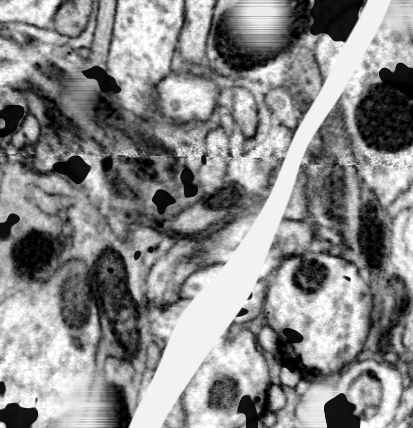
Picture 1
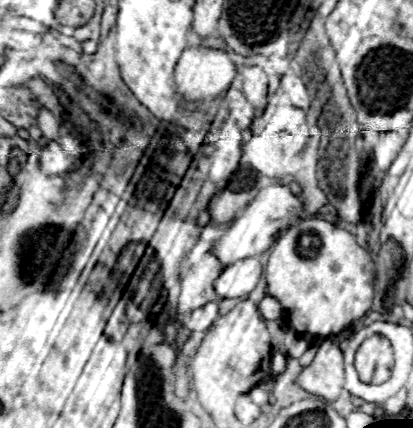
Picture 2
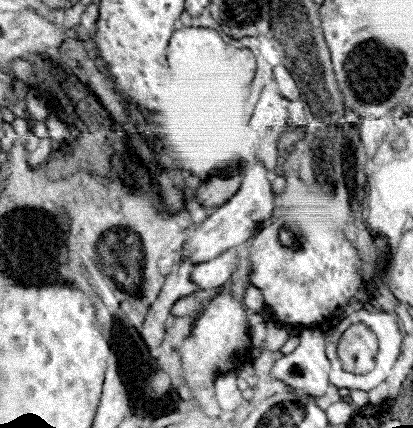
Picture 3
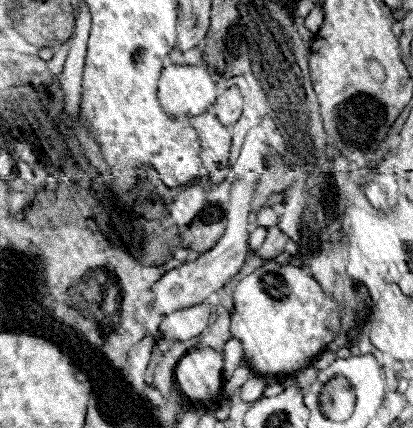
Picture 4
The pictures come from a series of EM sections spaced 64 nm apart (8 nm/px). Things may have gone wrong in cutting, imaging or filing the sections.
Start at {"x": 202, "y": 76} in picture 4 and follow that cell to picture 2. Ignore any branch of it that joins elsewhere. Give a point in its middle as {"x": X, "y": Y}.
{"x": 202, "y": 74}

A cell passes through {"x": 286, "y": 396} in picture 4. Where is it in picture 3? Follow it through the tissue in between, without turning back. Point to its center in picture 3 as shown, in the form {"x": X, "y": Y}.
{"x": 307, "y": 368}

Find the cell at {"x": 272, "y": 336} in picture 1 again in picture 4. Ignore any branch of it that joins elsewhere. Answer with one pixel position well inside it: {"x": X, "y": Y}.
{"x": 233, "y": 349}

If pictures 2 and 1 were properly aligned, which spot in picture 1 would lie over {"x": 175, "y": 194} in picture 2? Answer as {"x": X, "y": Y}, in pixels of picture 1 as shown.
{"x": 147, "y": 202}

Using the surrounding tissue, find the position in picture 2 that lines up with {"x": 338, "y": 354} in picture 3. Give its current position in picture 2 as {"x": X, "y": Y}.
{"x": 354, "y": 363}

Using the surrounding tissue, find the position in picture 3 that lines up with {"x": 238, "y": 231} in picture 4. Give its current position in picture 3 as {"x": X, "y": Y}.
{"x": 255, "y": 184}

